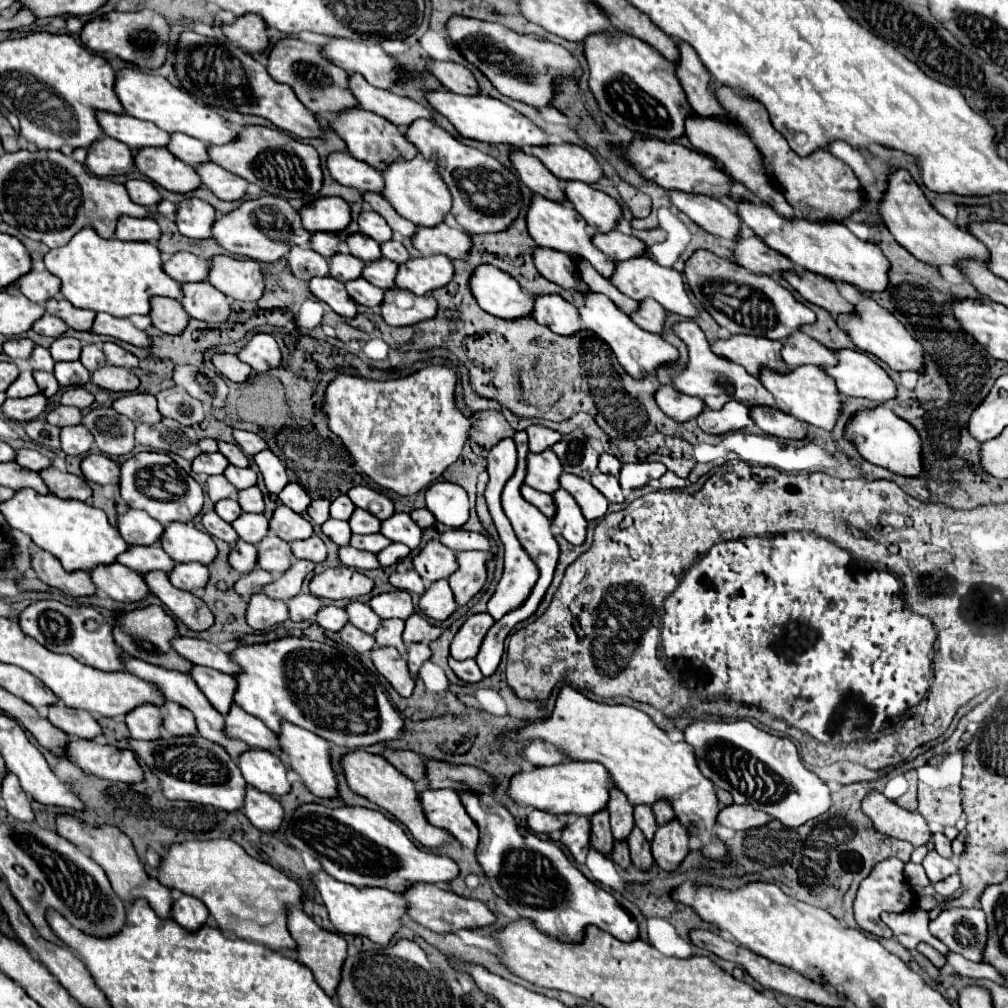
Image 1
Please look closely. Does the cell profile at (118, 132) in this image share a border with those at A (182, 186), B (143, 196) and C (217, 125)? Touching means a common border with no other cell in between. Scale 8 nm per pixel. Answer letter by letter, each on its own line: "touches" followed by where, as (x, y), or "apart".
A: touches (149, 147)
B: apart
C: touches (147, 120)

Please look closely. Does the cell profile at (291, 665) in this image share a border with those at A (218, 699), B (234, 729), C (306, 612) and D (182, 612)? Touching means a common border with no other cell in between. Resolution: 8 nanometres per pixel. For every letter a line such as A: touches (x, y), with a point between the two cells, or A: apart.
A: touches (235, 688)
B: touches (255, 716)
C: apart
D: apart

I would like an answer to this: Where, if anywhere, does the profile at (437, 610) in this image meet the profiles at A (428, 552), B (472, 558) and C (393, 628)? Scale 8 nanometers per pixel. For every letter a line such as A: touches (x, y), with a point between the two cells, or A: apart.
A: touches (435, 580)
B: touches (452, 591)
C: apart

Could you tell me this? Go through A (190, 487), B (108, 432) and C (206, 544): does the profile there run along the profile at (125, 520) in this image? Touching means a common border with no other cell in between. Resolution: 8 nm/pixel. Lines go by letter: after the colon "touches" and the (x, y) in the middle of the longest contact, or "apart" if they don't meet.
A: touches (147, 513)
B: apart
C: touches (161, 534)

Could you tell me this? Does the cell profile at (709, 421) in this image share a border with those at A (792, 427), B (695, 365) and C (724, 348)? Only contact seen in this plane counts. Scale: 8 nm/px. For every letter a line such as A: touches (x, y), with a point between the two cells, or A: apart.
A: touches (750, 416)
B: touches (727, 402)
C: apart

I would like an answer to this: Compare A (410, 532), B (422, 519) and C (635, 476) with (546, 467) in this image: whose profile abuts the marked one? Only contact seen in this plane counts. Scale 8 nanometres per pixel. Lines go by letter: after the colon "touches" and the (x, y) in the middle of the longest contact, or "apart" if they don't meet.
A: apart
B: apart
C: apart

